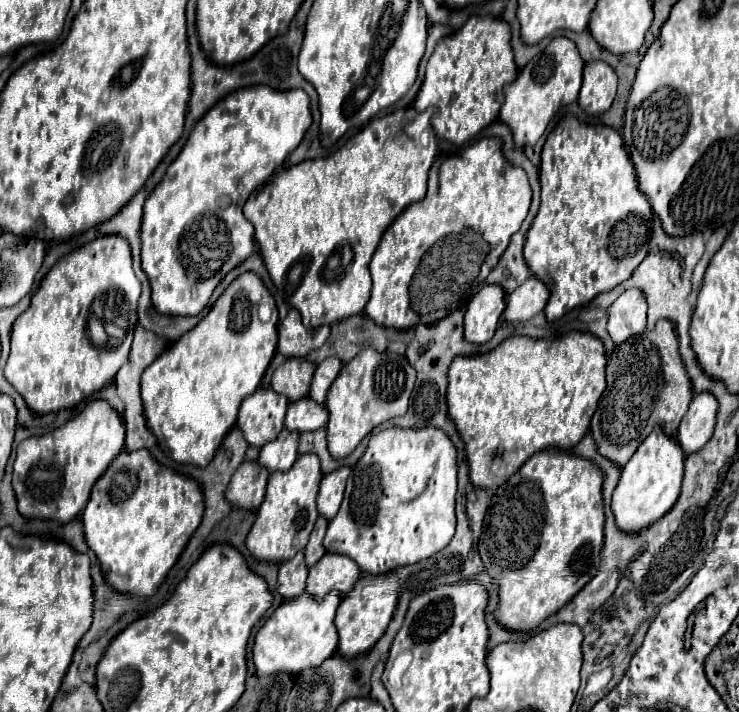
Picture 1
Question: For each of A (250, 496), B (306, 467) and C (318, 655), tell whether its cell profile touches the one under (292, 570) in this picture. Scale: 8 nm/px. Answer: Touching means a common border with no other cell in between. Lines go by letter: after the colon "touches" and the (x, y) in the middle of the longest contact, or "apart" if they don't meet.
A: apart
B: touches (291, 557)
C: touches (294, 596)

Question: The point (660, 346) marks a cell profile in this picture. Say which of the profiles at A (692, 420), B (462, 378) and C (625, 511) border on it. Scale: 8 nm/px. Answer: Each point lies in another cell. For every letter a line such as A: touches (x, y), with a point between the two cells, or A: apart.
A: touches (683, 415)
B: touches (591, 419)
C: touches (645, 438)

